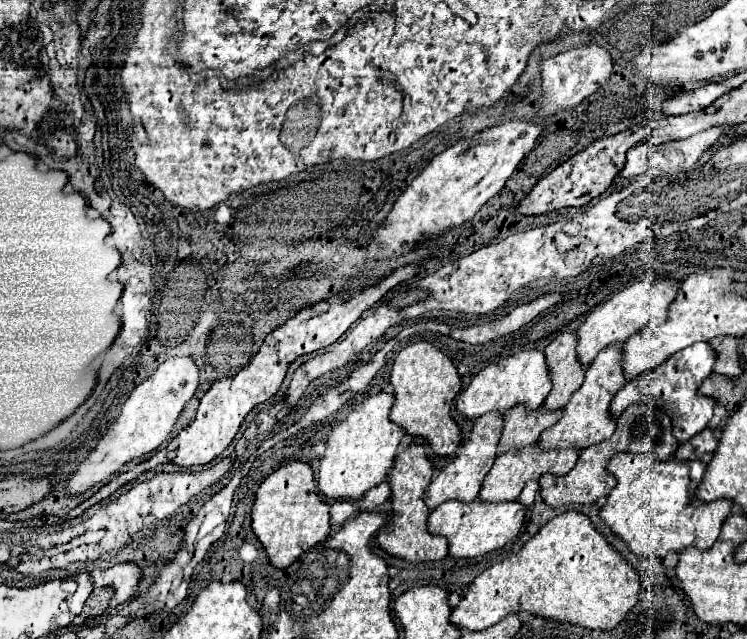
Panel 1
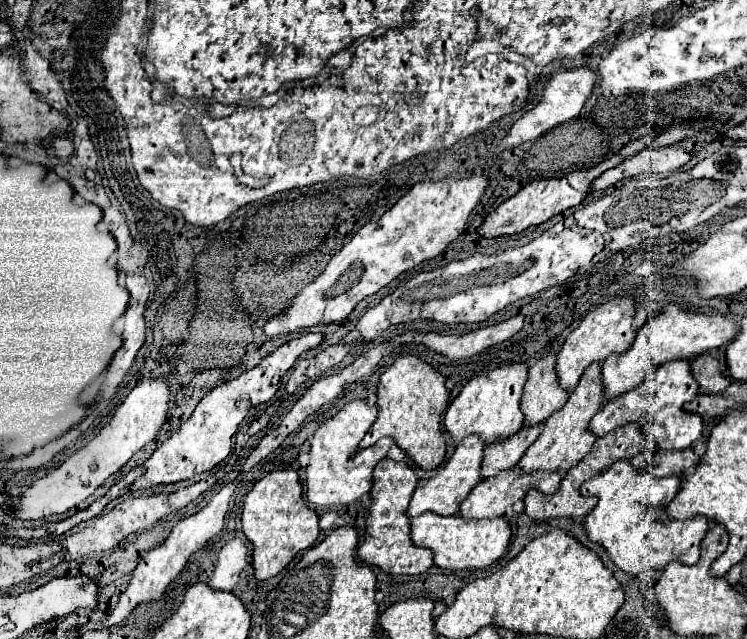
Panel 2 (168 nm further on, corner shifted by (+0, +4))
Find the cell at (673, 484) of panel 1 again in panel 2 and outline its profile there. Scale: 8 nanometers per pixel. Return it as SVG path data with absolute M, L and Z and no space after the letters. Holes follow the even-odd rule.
M619 460L617 464L613 464L613 468L601 472L601 476L593 476L591 480L587 480L579 492L583 496L597 496L597 506L593 508L591 514L585 516L585 532L587 538L599 546L603 546L609 554L609 558L613 560L613 564L617 568L621 568L623 572L627 572L629 576L639 576L643 572L651 572L651 570L663 570L669 562L677 560L681 564L695 564L699 560L699 544L701 538L707 532L707 520L705 518L693 518L693 520L669 520L665 518L663 510L659 508L659 504L667 504L669 500L673 500L677 488L681 484L679 476L667 476L667 478L655 478L649 476L645 472L633 472L629 462Z

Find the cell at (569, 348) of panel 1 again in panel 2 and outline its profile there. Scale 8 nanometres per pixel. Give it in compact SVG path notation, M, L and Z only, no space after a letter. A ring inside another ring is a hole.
M553 354L541 358L535 366L529 368L529 372L531 374L527 376L523 398L521 398L521 412L525 416L523 420L525 428L545 422L569 398L569 392L565 392L557 384Z

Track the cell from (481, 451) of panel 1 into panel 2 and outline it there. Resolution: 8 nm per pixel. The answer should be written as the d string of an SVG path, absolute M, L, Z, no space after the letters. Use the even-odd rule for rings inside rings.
M471 436L469 440L461 440L461 444L457 446L457 450L449 458L449 462L443 468L439 468L439 472L433 478L421 482L415 488L411 504L409 504L405 514L409 518L415 518L415 516L425 514L425 512L433 512L433 514L439 514L439 516L453 516L453 514L457 514L461 502L467 498L471 488L475 488L481 482L479 474L481 474L483 448L485 448L485 444L481 444L481 440L477 440L477 436Z

